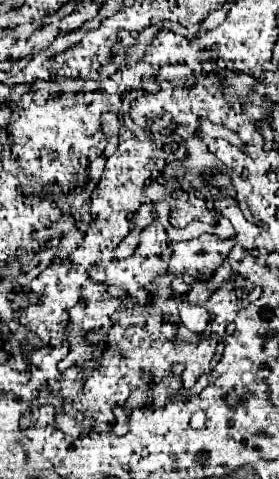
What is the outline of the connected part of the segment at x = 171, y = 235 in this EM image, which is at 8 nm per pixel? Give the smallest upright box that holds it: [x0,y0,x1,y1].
[167,223,209,241]

